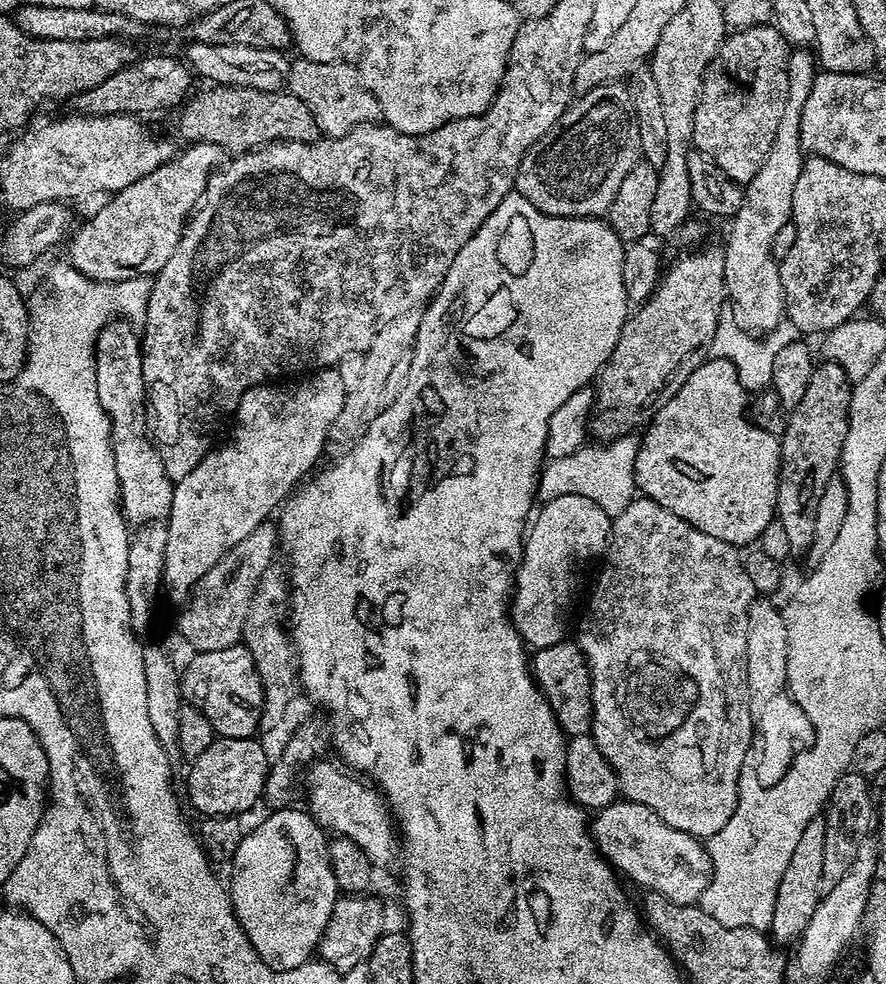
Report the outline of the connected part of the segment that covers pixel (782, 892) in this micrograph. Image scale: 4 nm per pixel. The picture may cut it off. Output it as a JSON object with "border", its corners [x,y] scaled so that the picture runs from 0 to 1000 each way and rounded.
{"border":[[[922,831],[914,834],[905,846],[905,852],[901,854],[901,860],[896,862],[896,868],[892,870],[892,877],[887,880],[887,888],[883,888],[883,896],[878,896],[878,913],[874,917],[874,933],[869,944],[877,956],[902,956],[914,941],[914,935],[919,933],[927,910],[931,905],[928,892],[928,876],[931,872],[932,836]]]}

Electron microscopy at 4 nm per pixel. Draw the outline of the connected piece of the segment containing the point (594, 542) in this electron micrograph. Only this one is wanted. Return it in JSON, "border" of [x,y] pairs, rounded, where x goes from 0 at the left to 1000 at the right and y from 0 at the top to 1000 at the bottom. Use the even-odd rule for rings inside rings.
{"border":[[[634,502],[634,506],[613,509],[608,516],[604,521],[605,529],[603,524],[589,553],[589,568],[580,581],[580,601],[576,607],[578,635],[582,637],[582,643],[587,645],[588,650],[600,661],[625,657],[642,649],[641,633],[646,630],[650,605],[655,602],[655,588],[673,568],[676,570],[685,562],[692,529],[692,525],[686,524],[684,518],[675,514],[675,510],[657,506],[657,502]]]}

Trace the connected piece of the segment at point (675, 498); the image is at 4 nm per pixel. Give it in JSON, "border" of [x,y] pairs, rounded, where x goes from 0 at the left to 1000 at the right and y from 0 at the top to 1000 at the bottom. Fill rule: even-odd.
{"border":[[[800,364],[796,366],[774,388],[770,388],[770,396],[743,417],[743,421],[737,423],[735,431],[730,432],[729,438],[722,443],[722,456],[718,466],[718,495],[730,507],[743,510],[743,514],[752,514],[756,522],[765,522],[779,535],[792,539],[792,543],[801,543],[801,547],[815,547],[815,551],[839,555],[848,549],[857,550],[866,535],[876,523],[876,503],[878,502],[878,486],[880,485],[880,448],[875,443],[865,441],[856,432],[849,430],[847,423],[847,402],[841,398],[835,381],[830,372],[822,366],[809,366]]]}

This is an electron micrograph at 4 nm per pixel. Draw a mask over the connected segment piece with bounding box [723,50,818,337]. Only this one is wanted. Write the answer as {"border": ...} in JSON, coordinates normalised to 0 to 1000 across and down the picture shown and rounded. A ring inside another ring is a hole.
{"border":[[[898,51],[895,54],[889,57],[892,91],[887,100],[887,112],[883,112],[883,124],[878,124],[878,136],[874,136],[874,144],[869,144],[869,157],[865,157],[856,177],[843,184],[836,212],[825,221],[822,244],[816,245],[819,262],[817,292],[824,306],[824,319],[828,327],[833,327],[833,331],[837,331],[837,335],[848,341],[859,342],[872,337],[887,321],[880,269],[871,251],[878,234],[894,223],[896,189],[901,189],[901,177],[905,177],[910,162],[903,143],[905,108],[910,108],[914,87],[919,87],[923,72],[922,62],[915,52]]]}

